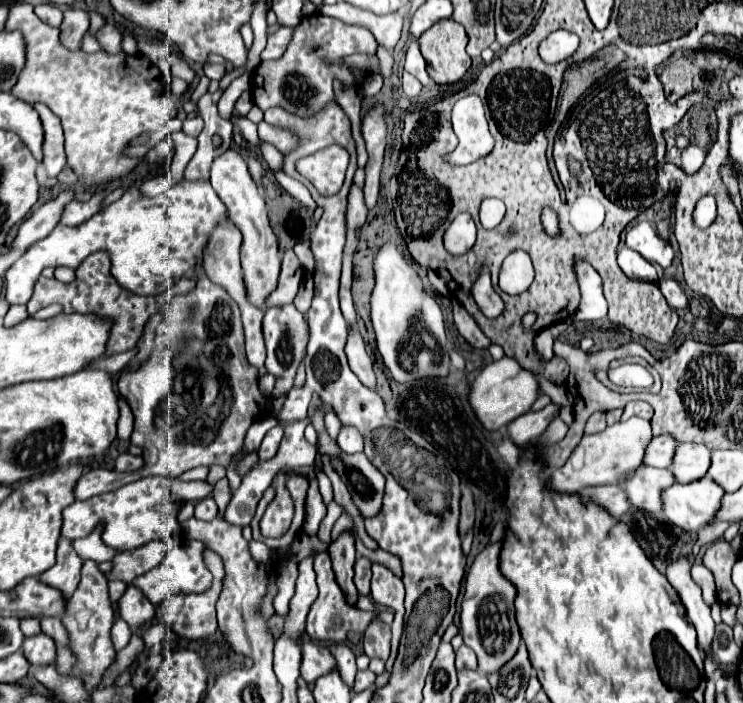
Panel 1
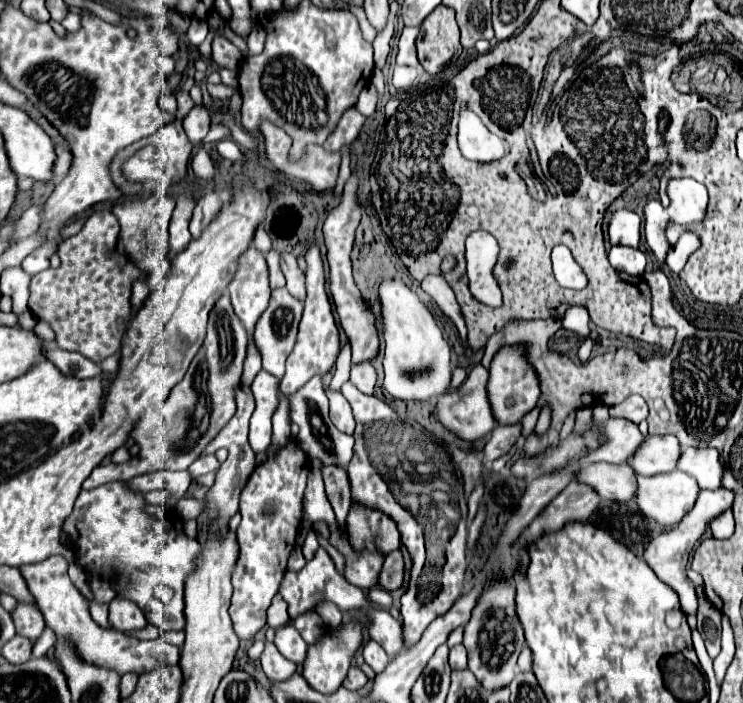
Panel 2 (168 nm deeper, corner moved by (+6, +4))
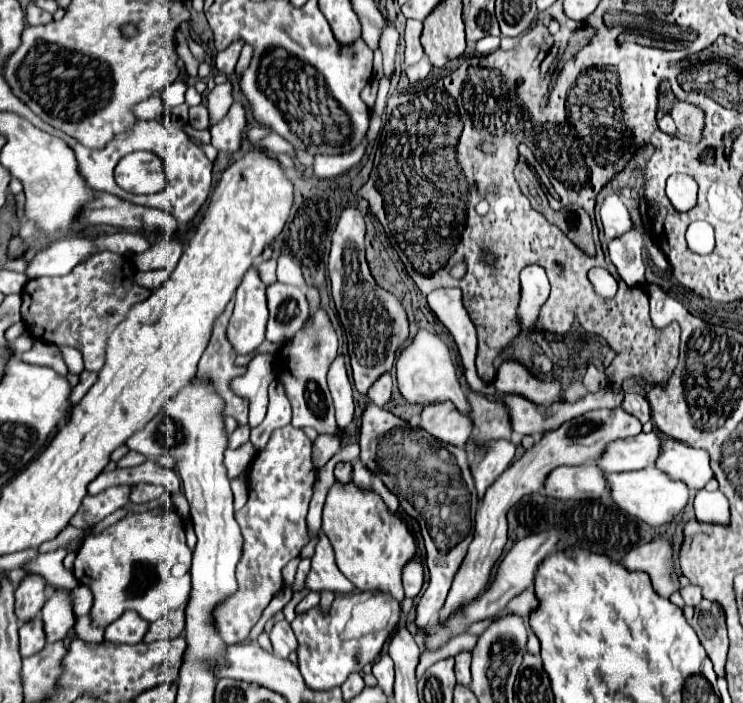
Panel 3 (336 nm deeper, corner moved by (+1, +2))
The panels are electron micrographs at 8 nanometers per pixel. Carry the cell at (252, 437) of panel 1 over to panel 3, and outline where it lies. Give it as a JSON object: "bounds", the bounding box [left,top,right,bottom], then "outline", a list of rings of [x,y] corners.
{"bounds":[228,424,250,449],"outline":[[[249,424],[240,425],[229,436],[228,449],[235,449],[237,446],[241,446],[243,442],[249,441],[250,426]]]}

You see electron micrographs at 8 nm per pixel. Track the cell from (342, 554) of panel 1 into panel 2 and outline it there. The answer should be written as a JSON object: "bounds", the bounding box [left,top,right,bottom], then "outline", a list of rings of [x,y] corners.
{"bounds":[322,466,352,526],"outline":[[[324,466],[322,476],[324,476],[328,500],[336,514],[336,522],[338,522],[338,526],[346,526],[346,516],[348,516],[348,510],[352,504],[348,476],[344,470],[338,470],[338,466]]]}

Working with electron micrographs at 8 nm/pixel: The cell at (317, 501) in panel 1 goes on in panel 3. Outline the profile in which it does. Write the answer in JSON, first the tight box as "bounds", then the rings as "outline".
{"bounds":[323,482,417,602],"outline":[[[335,482],[323,508],[323,532],[335,550],[337,568],[357,590],[381,590],[389,592],[399,602],[403,600],[401,570],[413,560],[417,544],[409,526],[397,514],[389,512],[377,492],[363,492],[355,482]]]}

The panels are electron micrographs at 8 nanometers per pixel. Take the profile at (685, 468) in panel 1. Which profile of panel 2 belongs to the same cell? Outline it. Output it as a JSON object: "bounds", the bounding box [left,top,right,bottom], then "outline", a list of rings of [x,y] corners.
{"bounds":[630,434,680,476],"outline":[[[672,434],[648,436],[642,444],[642,450],[638,450],[638,454],[630,460],[630,466],[642,476],[666,474],[676,470],[680,454],[680,442]]]}

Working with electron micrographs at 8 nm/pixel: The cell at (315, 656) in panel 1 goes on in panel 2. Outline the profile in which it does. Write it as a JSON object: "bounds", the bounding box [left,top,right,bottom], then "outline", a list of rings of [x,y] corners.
{"bounds":[274,624,308,664],"outline":[[[292,624],[282,626],[282,628],[276,630],[274,644],[276,644],[276,648],[280,650],[282,656],[292,660],[294,664],[304,664],[306,654],[308,654],[308,644],[304,642],[300,632]]]}

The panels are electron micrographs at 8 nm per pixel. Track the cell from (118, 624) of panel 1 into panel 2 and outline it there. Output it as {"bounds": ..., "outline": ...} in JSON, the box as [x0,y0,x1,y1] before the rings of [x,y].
{"bounds":[90,604,112,628],"outline":[[[92,604],[90,606],[90,616],[92,620],[102,626],[102,628],[112,628],[108,622],[108,604]]]}

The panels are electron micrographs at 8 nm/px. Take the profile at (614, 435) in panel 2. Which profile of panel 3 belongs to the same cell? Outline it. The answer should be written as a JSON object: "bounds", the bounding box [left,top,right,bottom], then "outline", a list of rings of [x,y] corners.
{"bounds":[437,408,641,624],"outline":[[[601,408],[587,412],[583,416],[577,416],[569,422],[563,422],[557,430],[547,432],[537,444],[533,444],[517,462],[513,462],[487,490],[485,502],[481,502],[477,516],[475,516],[475,538],[469,544],[469,552],[457,570],[451,590],[447,594],[445,606],[441,608],[437,620],[439,624],[445,624],[447,618],[455,612],[461,612],[463,606],[473,602],[489,584],[491,570],[499,556],[503,554],[503,548],[507,544],[507,512],[521,500],[521,496],[527,496],[531,492],[539,492],[543,488],[543,480],[547,478],[547,472],[557,466],[579,466],[585,462],[593,462],[599,458],[599,452],[617,438],[635,436],[641,432],[641,422],[635,420],[635,416],[627,414],[623,408]]]}

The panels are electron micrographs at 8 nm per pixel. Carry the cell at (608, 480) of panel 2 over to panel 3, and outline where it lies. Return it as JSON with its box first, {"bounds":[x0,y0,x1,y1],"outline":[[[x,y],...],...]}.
{"bounds":[543,464,607,500],"outline":[[[579,464],[553,468],[545,478],[543,490],[559,500],[589,500],[607,494],[607,484],[603,484],[603,472],[595,464]]]}

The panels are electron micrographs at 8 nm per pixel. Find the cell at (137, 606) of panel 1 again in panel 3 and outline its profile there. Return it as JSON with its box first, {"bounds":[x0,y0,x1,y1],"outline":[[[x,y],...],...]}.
{"bounds":[105,612,149,644],"outline":[[[125,612],[119,620],[111,622],[105,628],[105,640],[119,644],[137,644],[143,640],[147,628],[149,624],[137,612]]]}

